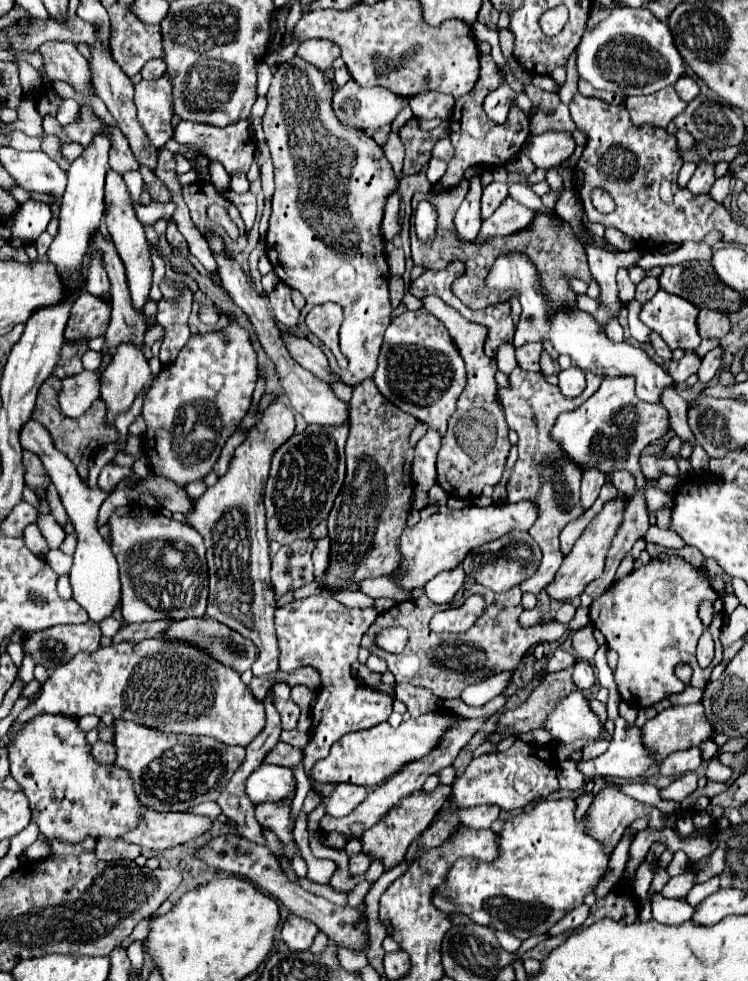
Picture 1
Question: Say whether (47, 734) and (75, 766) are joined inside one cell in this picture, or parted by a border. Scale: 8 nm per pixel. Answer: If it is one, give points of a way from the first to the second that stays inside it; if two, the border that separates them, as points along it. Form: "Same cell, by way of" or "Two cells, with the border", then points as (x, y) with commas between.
Same cell, by way of (63, 751)

